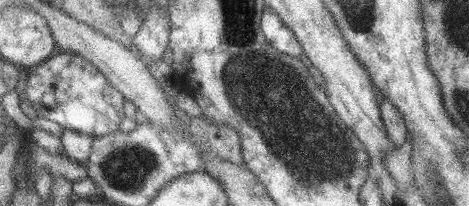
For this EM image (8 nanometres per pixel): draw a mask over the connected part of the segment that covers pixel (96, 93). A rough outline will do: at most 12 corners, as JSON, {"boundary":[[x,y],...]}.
{"boundary":[[73,52],[34,67],[39,118],[93,137],[119,131],[125,95]]}

